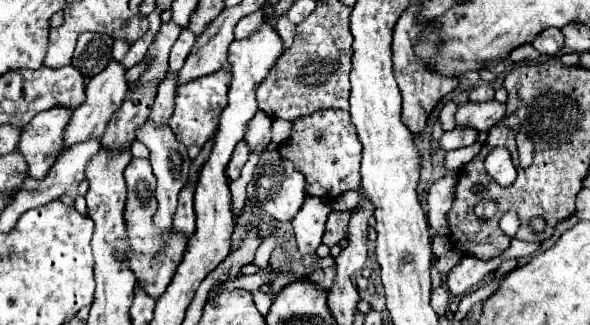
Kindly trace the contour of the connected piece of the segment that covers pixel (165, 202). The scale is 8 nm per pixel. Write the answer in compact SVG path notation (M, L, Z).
M147 122L145 126L141 126L141 130L137 130L137 140L143 142L151 152L149 162L151 162L153 174L157 178L157 202L159 202L159 208L155 214L155 226L157 226L157 230L163 232L171 226L173 212L177 208L177 194L189 180L191 158L187 156L185 146L181 146L181 142L177 142L177 138L169 126L149 126L149 122Z

